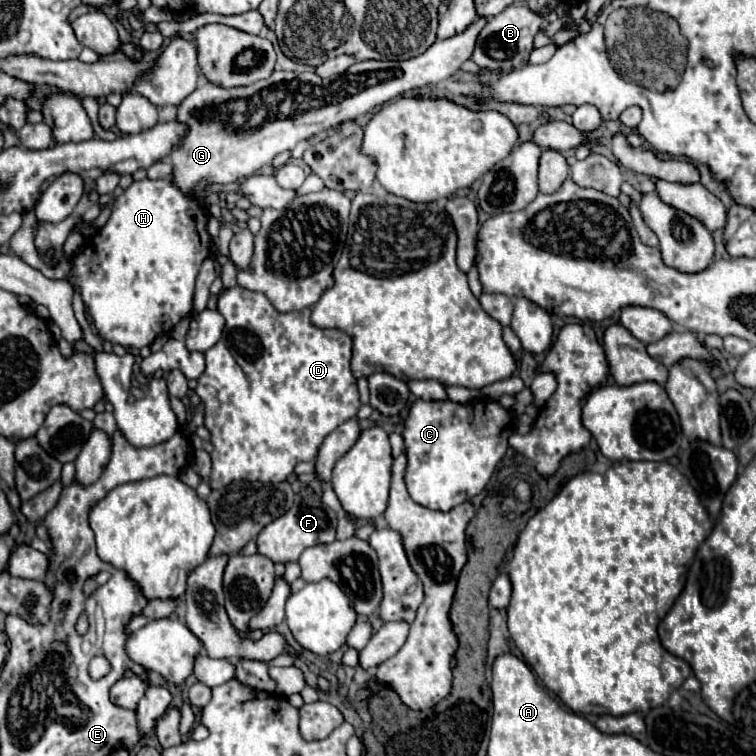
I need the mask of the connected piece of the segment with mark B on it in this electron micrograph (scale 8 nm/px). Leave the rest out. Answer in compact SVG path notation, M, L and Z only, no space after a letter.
M509 5L503 13L491 17L487 25L481 29L475 51L473 51L473 61L479 67L489 67L489 69L515 69L527 63L527 57L533 49L533 37L541 29L543 21L537 13L533 13L527 5Z

